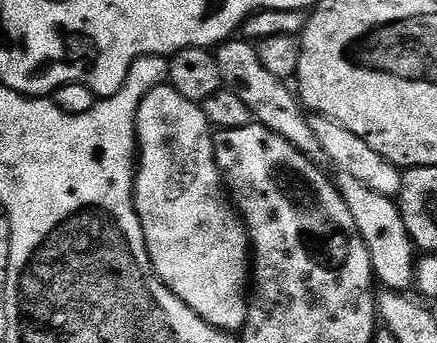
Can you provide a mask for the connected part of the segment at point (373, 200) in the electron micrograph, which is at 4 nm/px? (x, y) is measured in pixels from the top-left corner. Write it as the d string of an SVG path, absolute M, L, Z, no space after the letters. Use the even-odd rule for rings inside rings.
M342 175L337 180L336 186L338 192L344 197L348 209L352 209L352 221L356 221L356 229L360 237L364 237L364 245L368 245L375 280L385 290L409 292L414 287L416 248L414 239L404 225L404 217L397 202L380 193L372 193L368 185L360 185L360 181L347 175Z

